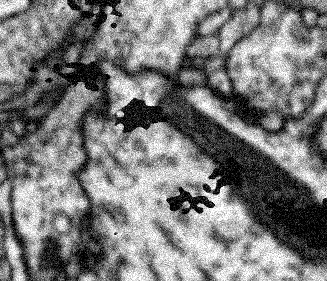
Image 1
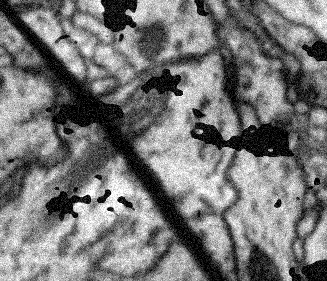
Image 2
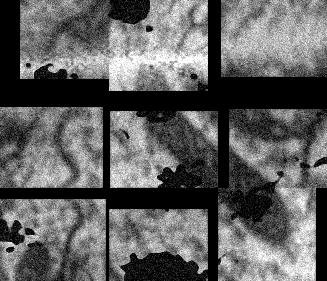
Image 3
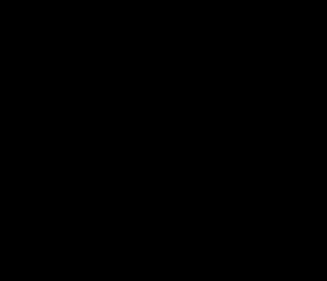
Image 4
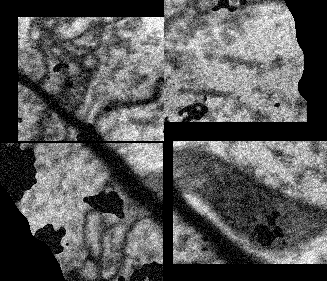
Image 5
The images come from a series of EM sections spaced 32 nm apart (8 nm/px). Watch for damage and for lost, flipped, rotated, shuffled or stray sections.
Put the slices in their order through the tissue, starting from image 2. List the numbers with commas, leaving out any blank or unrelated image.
2, 3, 5, 1

